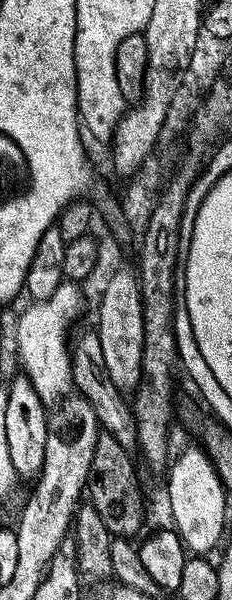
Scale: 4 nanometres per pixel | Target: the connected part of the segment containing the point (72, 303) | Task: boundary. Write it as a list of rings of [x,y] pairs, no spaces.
[[[62,281],[59,289],[43,303],[33,303],[17,319],[17,351],[21,354],[24,374],[28,375],[35,393],[46,405],[53,405],[70,394],[74,386],[70,371],[70,348],[65,347],[69,322],[81,311],[83,291],[70,281]]]

